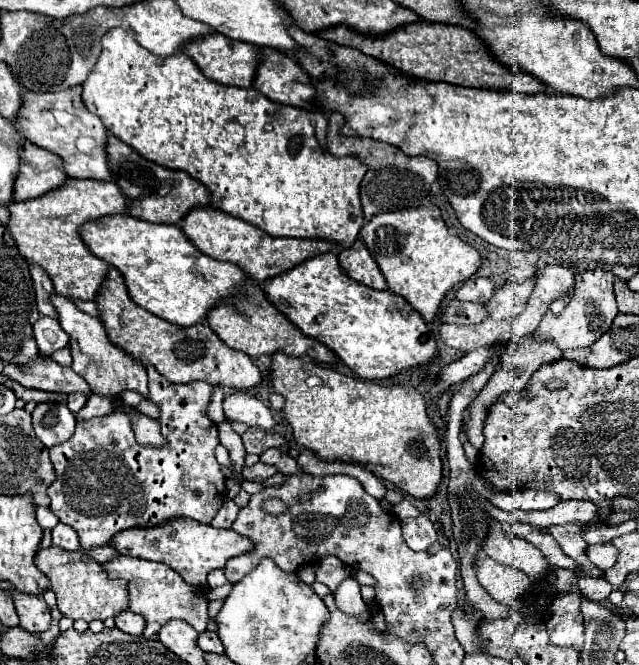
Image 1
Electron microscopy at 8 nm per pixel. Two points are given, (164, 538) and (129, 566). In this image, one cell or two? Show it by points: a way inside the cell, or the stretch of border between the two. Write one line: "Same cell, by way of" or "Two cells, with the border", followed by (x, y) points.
Two cells, with the border (119, 555), (166, 564), (174, 569), (176, 573), (179, 573), (186, 583), (201, 587), (204, 590)

